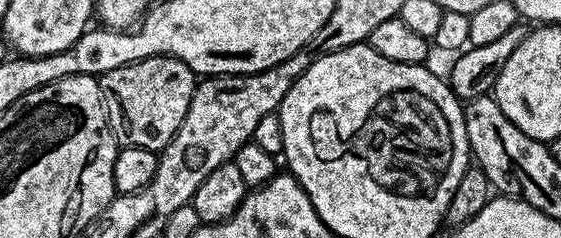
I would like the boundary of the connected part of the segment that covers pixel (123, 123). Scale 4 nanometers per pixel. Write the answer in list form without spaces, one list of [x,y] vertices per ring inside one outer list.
[[[153,55],[135,63],[125,63],[120,69],[112,69],[101,76],[100,82],[102,98],[106,104],[106,118],[119,144],[161,152],[172,141],[188,113],[188,105],[194,96],[196,76],[188,64],[172,55]]]

